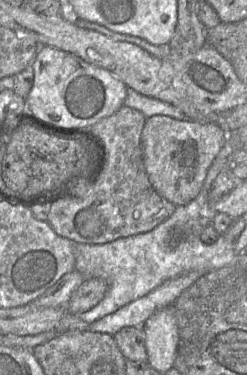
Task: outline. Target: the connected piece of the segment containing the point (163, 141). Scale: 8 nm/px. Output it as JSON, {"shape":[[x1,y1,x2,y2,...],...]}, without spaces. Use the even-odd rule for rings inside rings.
{"shape":[[164,115,147,118,141,145,144,165,153,188,176,206,188,204,200,193,207,172,226,139,227,132,214,121,199,123]]}

